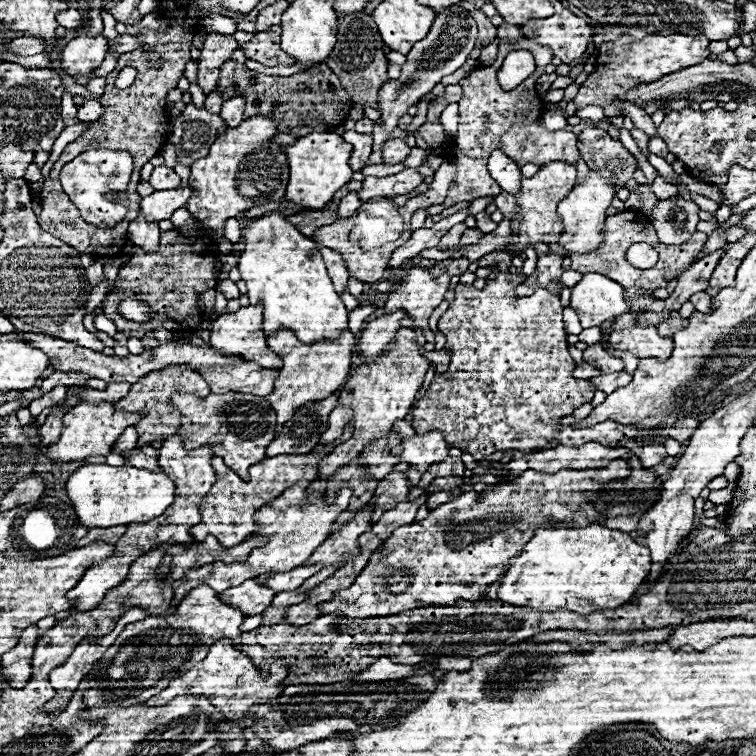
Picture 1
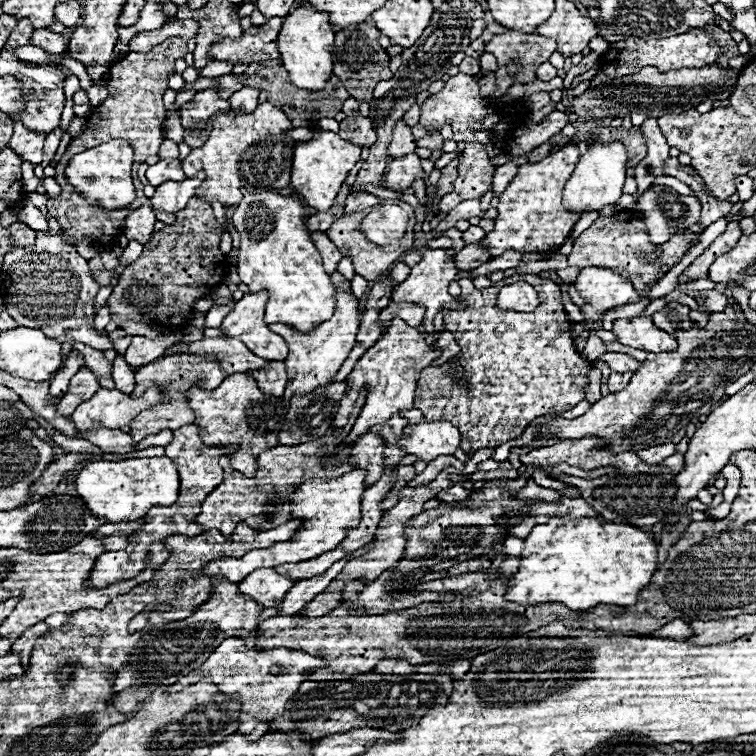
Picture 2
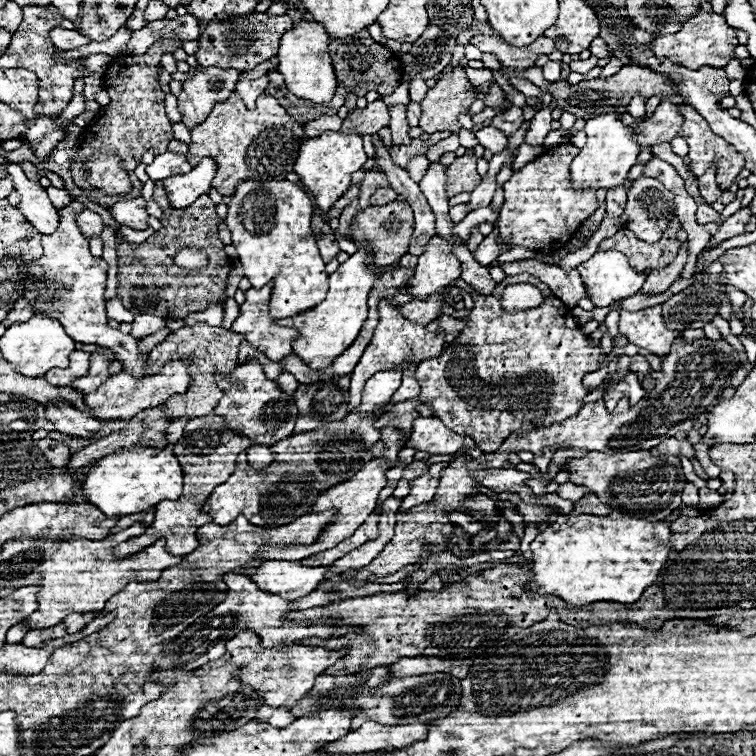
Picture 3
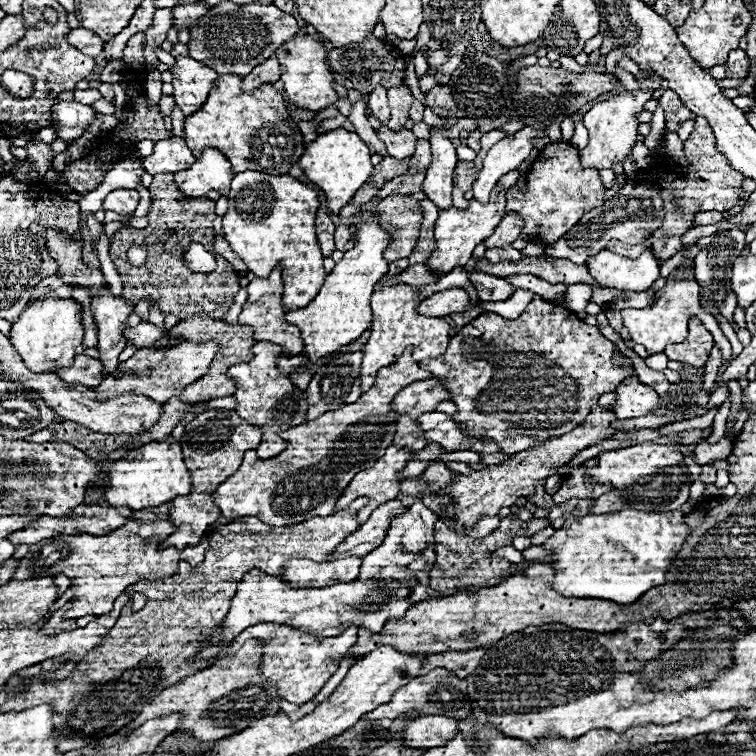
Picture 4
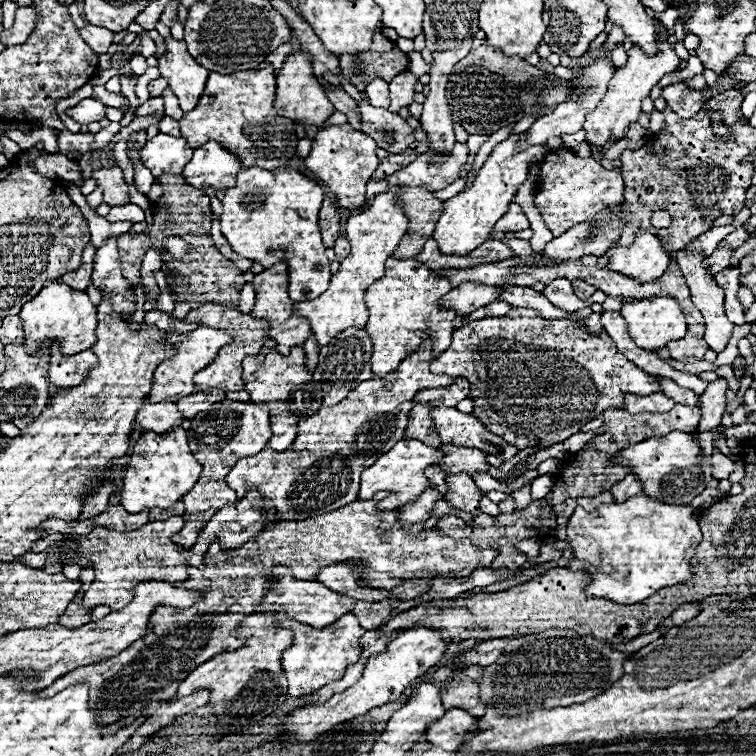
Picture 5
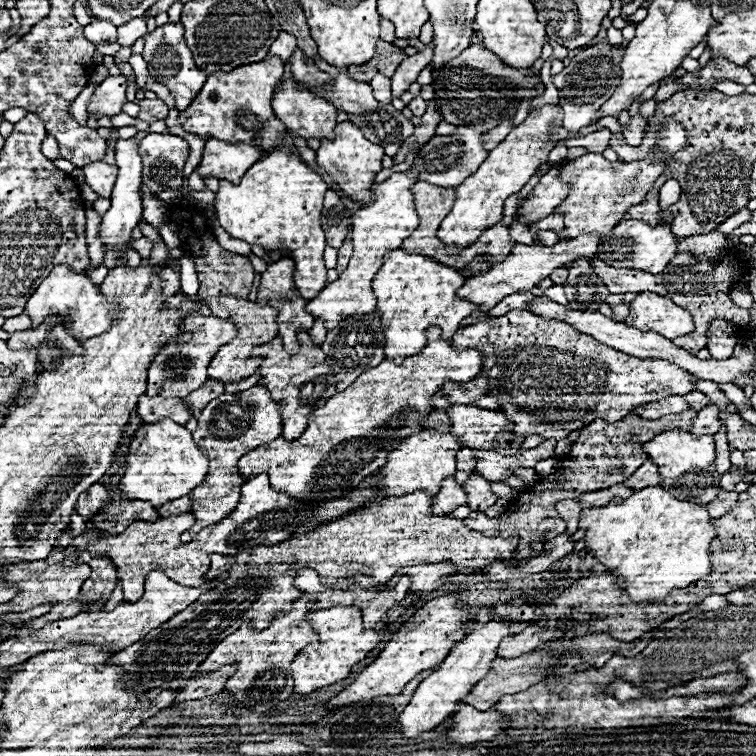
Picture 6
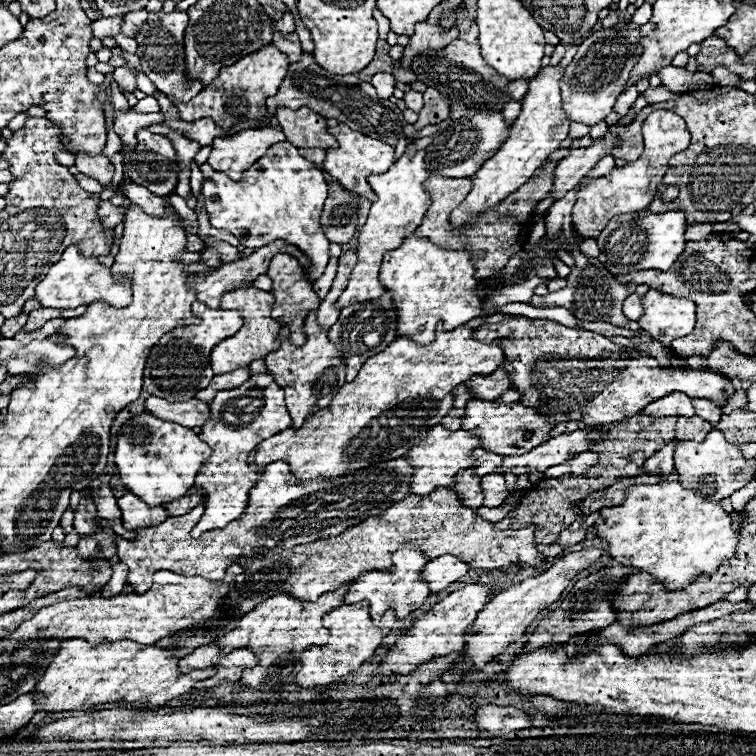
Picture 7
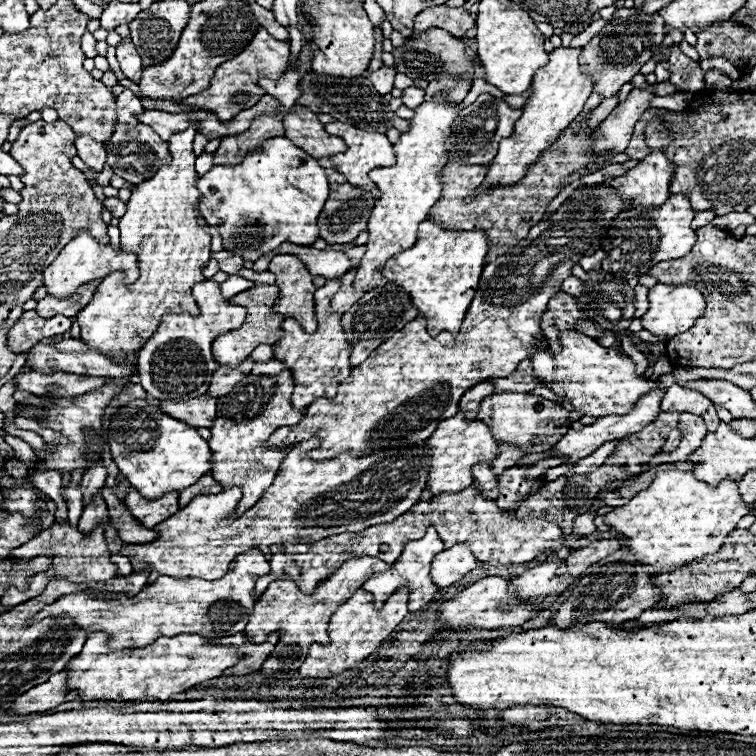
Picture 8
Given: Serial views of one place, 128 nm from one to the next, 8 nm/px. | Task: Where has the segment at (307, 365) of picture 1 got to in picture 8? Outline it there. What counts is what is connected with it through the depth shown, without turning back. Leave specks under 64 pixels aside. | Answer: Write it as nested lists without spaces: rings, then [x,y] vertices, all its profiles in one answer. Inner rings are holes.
[[[440,92],[430,100],[424,100],[418,108],[414,108],[410,128],[402,132],[400,140],[394,144],[398,162],[394,166],[374,168],[368,174],[370,180],[382,190],[382,198],[376,202],[368,220],[368,250],[358,266],[354,288],[372,290],[376,286],[384,286],[386,278],[382,276],[382,268],[386,260],[396,256],[396,252],[404,252],[416,244],[420,222],[428,218],[430,208],[440,198],[442,170],[450,156],[450,152],[446,150],[446,140],[452,134],[452,124],[458,118],[458,112],[460,104],[450,104],[446,92]]]

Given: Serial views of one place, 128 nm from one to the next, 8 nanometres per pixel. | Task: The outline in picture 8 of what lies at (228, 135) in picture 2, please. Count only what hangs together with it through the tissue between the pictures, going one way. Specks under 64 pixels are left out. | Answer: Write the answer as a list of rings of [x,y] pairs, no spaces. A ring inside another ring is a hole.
[[[258,28],[252,42],[238,56],[234,56],[232,60],[226,60],[224,64],[220,64],[216,68],[216,72],[210,80],[210,86],[206,90],[202,90],[200,94],[194,94],[194,96],[190,96],[182,102],[196,106],[200,110],[210,110],[220,120],[232,120],[240,110],[252,108],[264,96],[264,90],[256,84],[256,78],[260,78],[260,76],[280,76],[284,66],[288,66],[290,54],[289,42],[278,41],[274,36],[270,36],[264,28]]]

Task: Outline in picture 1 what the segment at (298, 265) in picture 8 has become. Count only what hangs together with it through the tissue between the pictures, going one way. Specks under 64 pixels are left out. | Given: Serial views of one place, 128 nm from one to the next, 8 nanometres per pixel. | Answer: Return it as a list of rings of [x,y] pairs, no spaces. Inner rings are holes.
[[[248,304],[240,306],[232,314],[222,314],[212,322],[210,330],[210,344],[220,348],[220,352],[240,352],[244,360],[264,364],[266,368],[282,368],[282,358],[272,352],[266,344],[266,334],[262,330],[262,304]]]

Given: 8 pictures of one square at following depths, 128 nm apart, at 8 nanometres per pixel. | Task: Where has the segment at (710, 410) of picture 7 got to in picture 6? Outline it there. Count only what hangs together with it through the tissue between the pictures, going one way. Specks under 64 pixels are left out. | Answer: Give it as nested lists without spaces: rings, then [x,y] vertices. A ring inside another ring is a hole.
[[[690,392],[688,396],[686,396],[686,400],[692,404],[692,408],[694,410],[702,410],[704,406],[708,406],[710,404],[710,398],[706,396],[706,394],[702,394],[702,392]]]

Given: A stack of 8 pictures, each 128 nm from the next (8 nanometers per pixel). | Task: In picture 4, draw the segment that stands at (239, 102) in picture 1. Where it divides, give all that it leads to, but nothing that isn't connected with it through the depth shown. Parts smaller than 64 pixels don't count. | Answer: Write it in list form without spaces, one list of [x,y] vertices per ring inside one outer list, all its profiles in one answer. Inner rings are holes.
[[[272,54],[264,64],[258,64],[248,76],[244,76],[242,80],[242,88],[258,88],[260,84],[266,84],[266,82],[276,82],[280,80],[280,68],[278,68],[278,58],[276,54]]]

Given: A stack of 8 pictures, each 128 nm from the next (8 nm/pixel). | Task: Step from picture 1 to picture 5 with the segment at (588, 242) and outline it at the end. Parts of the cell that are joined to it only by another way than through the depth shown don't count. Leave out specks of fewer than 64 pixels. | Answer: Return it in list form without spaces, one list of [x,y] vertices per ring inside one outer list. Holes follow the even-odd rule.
[[[658,40],[658,52],[654,56],[648,56],[638,46],[632,46],[628,50],[626,64],[614,72],[604,100],[598,104],[598,108],[594,112],[590,112],[586,116],[586,122],[584,122],[586,142],[592,144],[592,146],[600,146],[602,148],[610,140],[610,136],[624,138],[628,124],[638,120],[642,98],[646,98],[650,94],[650,90],[658,84],[658,80],[664,74],[676,72],[680,62],[682,60],[676,56],[676,52],[674,52],[674,48],[672,48],[672,44],[668,40]]]

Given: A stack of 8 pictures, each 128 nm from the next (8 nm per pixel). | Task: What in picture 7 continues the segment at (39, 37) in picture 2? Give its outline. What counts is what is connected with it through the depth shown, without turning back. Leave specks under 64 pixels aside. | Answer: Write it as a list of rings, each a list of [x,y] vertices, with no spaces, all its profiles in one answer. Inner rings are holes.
[[[110,16],[110,18],[100,18],[94,20],[94,36],[104,38],[104,36],[114,36],[120,32],[120,26],[124,22],[124,16]]]

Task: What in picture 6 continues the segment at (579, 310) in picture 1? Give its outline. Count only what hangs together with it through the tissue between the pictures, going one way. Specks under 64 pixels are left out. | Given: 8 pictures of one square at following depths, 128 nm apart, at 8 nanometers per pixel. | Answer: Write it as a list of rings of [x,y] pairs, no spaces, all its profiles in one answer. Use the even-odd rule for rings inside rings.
[[[624,220],[616,224],[608,232],[608,236],[600,240],[598,252],[594,254],[594,258],[604,260],[606,264],[616,264],[616,268],[636,268],[636,270],[660,274],[670,264],[672,256],[676,256],[676,250],[678,250],[678,240],[672,234],[670,222],[648,226],[642,220]]]

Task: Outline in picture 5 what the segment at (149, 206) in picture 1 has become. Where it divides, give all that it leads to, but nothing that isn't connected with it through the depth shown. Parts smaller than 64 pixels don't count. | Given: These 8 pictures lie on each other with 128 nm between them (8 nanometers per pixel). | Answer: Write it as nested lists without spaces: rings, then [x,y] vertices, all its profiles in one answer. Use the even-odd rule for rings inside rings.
[[[210,140],[194,150],[194,158],[184,166],[182,176],[194,188],[212,186],[214,190],[226,190],[236,186],[236,176],[240,172],[240,158]]]

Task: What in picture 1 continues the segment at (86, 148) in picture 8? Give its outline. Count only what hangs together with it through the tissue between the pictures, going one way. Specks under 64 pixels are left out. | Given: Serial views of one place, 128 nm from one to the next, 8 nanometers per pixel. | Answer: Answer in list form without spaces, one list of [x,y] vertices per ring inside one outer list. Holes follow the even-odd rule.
[[[142,216],[132,220],[128,226],[128,240],[146,252],[154,252],[158,248],[158,238],[160,238],[158,224],[146,222]]]

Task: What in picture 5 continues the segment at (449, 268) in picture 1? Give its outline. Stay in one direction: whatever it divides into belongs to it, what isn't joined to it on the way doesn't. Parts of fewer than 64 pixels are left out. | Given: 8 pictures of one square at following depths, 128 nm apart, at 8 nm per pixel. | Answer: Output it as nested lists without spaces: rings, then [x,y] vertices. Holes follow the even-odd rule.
[[[512,202],[508,208],[508,214],[502,220],[498,220],[494,228],[502,230],[502,232],[518,232],[518,230],[530,228],[530,222],[528,222],[526,214],[522,212],[522,208],[516,202]]]

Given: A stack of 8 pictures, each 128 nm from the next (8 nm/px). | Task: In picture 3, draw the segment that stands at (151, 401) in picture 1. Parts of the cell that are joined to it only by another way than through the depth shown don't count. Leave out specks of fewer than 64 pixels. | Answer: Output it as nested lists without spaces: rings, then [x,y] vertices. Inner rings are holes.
[[[198,322],[194,326],[184,326],[180,330],[174,330],[162,344],[152,348],[146,374],[160,372],[162,364],[168,360],[174,360],[176,356],[192,358],[192,374],[198,374],[198,372],[214,372],[214,374],[232,372],[238,366],[238,348],[240,348],[242,340],[244,340],[242,334],[236,334],[232,330],[218,328],[218,326],[208,326],[202,322]],[[198,374],[192,388],[186,394],[172,396],[172,400],[168,400],[166,408],[168,408],[168,414],[172,420],[176,420],[180,416],[196,418],[196,416],[212,412],[212,408],[218,404],[218,400],[222,396],[224,396],[224,392],[218,388],[214,374]]]

